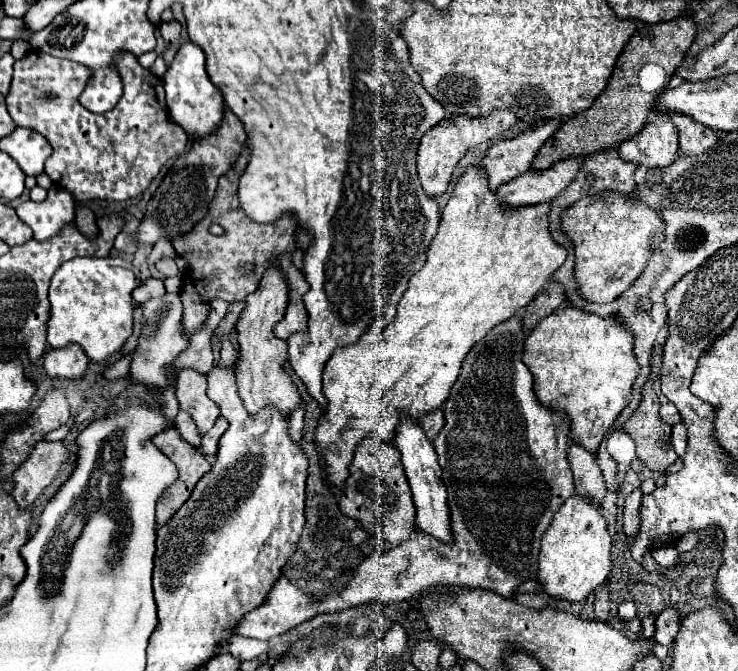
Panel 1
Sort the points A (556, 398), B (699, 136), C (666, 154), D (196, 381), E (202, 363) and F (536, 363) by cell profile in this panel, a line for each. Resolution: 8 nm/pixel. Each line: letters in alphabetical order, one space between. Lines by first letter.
A F
B
C
D
E

